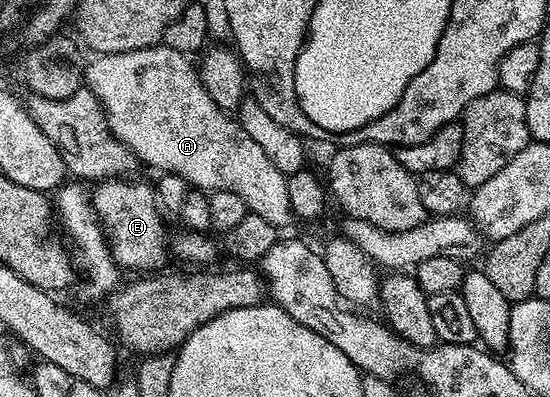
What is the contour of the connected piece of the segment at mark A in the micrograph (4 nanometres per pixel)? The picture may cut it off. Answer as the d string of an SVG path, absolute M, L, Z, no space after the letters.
M157 44L140 51L124 51L123 53L103 53L93 58L95 61L85 66L84 81L90 90L96 95L96 99L102 104L102 109L106 113L106 121L110 124L110 130L116 135L116 139L120 139L129 147L138 158L143 166L151 165L152 168L158 169L162 173L175 173L185 178L186 184L203 191L236 191L236 195L240 195L246 201L249 212L268 219L268 223L272 223L280 231L285 230L285 225L295 224L296 218L292 211L292 202L288 199L288 183L286 182L287 174L280 171L280 167L276 167L276 163L272 163L272 159L268 159L268 155L264 155L261 147L249 137L248 131L244 131L244 127L236 120L227 110L221 109L212 99L212 95L208 93L202 82L199 70L196 68L187 54L180 51L172 51L167 45Z

